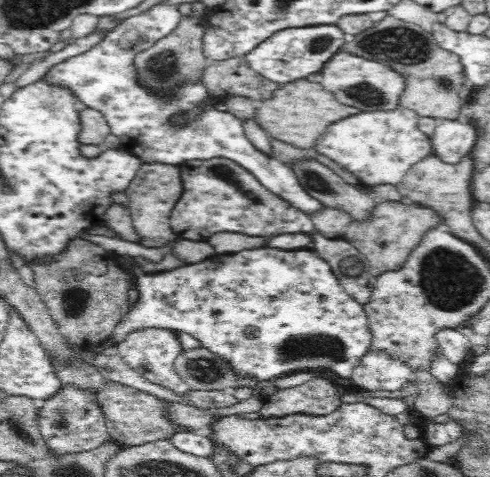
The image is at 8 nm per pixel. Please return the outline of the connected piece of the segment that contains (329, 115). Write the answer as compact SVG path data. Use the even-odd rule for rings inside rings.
M294 80L275 90L274 98L262 100L257 104L255 116L258 124L272 138L284 140L298 148L316 149L318 140L326 135L333 124L360 114L362 109L355 105L346 105L339 101L332 92L326 92L322 84L312 84L308 80Z

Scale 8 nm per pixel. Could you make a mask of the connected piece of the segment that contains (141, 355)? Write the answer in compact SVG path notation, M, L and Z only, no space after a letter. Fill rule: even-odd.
M148 328L148 330L133 332L125 342L118 344L118 354L148 382L161 386L165 390L171 390L175 396L184 398L190 394L190 388L179 378L173 367L173 362L180 353L182 353L182 346L178 343L174 331L161 330L161 328Z

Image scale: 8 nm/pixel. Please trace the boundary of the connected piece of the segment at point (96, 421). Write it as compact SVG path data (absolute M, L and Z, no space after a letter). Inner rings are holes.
M62 383L58 391L38 403L37 423L54 453L90 450L109 440L106 417L94 387L88 389L74 383Z

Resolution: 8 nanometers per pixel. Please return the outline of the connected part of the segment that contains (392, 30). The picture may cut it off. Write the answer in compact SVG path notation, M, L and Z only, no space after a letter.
M384 16L372 28L360 32L352 40L346 40L342 50L358 54L366 60L386 63L392 70L398 71L405 80L405 87L399 96L400 106L414 110L420 117L454 120L460 116L463 105L458 96L463 84L462 63L459 56L444 50L432 40L432 36L416 24Z

